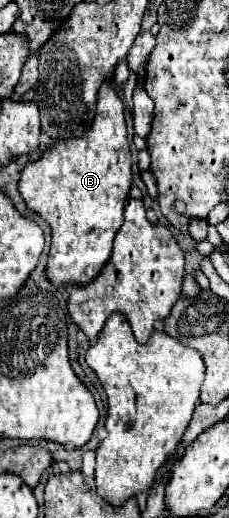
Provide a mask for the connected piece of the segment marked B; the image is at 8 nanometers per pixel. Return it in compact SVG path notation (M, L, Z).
M106 81L98 95L98 111L90 131L82 139L58 141L50 147L38 161L32 161L24 167L22 177L18 181L18 189L22 199L26 201L28 211L40 215L52 229L52 245L46 263L46 279L54 287L64 285L88 285L98 277L106 261L110 259L114 237L124 221L124 203L130 193L132 185L132 171L130 171L130 149L126 137L126 123L124 123L124 105L114 85Z

